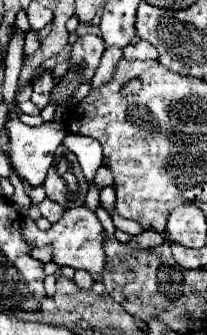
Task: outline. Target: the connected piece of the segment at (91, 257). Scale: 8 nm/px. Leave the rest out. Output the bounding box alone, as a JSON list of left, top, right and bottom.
[23,205,105,279]

